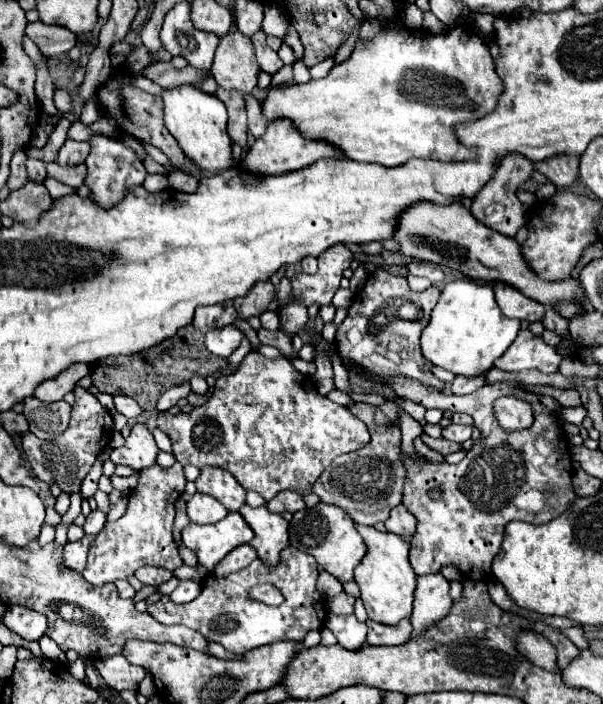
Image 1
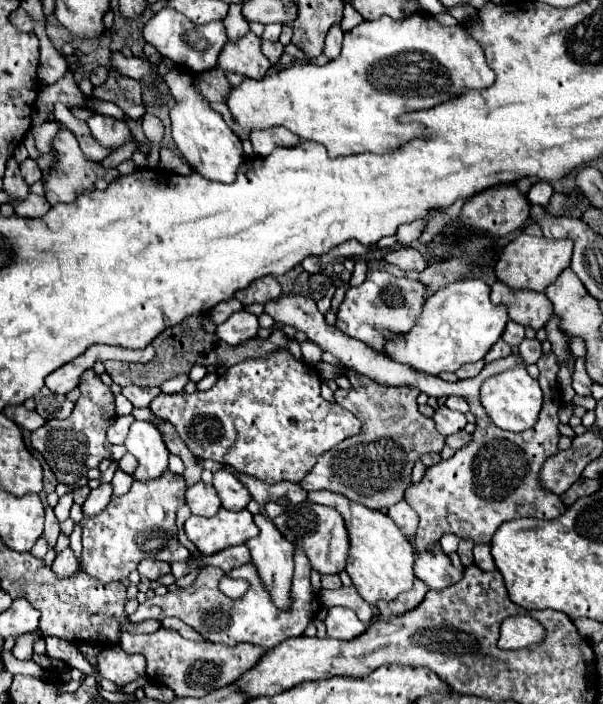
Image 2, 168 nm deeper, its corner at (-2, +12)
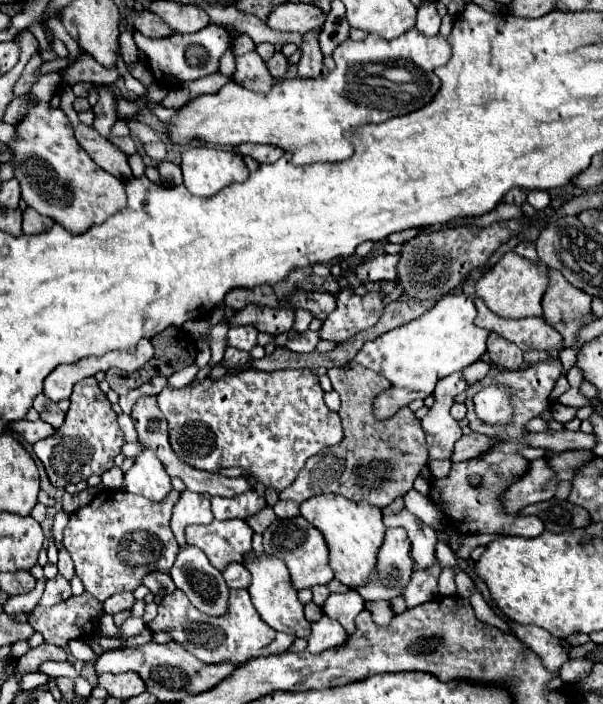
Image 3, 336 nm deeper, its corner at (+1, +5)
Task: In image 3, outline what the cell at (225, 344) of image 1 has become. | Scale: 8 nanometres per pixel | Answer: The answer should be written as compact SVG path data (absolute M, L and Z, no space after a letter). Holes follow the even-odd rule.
M248 325L232 327L228 331L228 345L236 347L240 351L250 351L256 345L256 335L258 335L258 331L254 327L248 327Z

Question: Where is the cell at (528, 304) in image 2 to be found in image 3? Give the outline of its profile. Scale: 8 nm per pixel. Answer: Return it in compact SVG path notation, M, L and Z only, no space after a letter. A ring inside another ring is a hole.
M474 299L476 305L476 319L474 323L490 333L498 333L510 343L518 345L522 351L538 349L538 351L560 351L562 349L562 335L544 323L542 317L528 317L528 319L500 319L492 315L482 299Z

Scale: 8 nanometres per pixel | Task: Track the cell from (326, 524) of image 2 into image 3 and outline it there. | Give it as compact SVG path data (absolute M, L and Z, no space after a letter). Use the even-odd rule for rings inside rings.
M304 517L294 519L278 519L264 531L264 553L278 557L286 563L290 571L290 583L294 589L314 587L314 585L326 585L334 575L328 565L328 549L324 545L324 539L316 527L308 525Z

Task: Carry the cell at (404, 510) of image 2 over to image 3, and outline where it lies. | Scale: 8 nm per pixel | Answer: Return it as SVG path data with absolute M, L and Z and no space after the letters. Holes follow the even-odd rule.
M388 529L382 547L376 553L374 575L370 575L364 585L354 589L364 601L400 597L410 583L412 569L414 561L410 557L408 537L400 529Z

